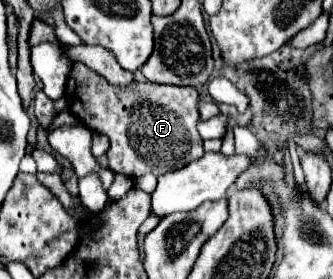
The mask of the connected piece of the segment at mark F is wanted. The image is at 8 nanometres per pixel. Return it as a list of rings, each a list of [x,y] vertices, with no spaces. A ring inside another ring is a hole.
[[[74,62],[66,86],[68,90],[64,92],[64,98],[68,100],[68,110],[86,128],[110,138],[110,150],[106,156],[112,172],[130,178],[138,178],[146,172],[160,176],[172,168],[182,168],[204,154],[202,138],[196,132],[200,118],[200,96],[196,88],[152,82],[136,82],[134,86],[118,88],[110,86],[100,74],[92,72],[82,62]]]

